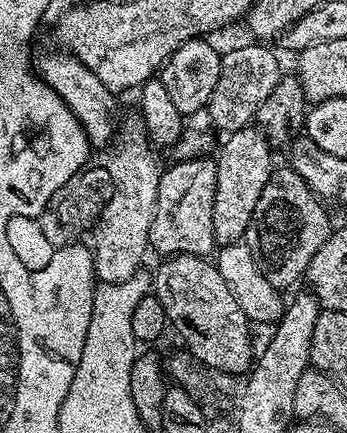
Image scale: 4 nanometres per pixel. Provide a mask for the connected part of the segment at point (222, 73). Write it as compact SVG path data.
M264 42L244 44L241 48L225 51L220 58L218 82L214 85L214 94L210 94L206 116L212 119L213 129L221 128L221 133L237 132L249 127L256 119L258 106L266 102L270 90L278 86L282 75L280 60L268 49Z

